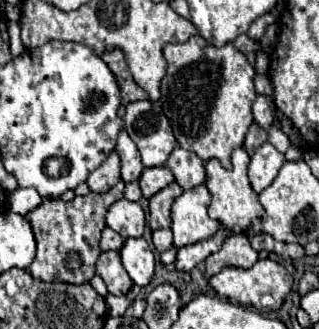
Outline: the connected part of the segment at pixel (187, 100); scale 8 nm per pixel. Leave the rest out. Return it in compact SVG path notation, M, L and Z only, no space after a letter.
M192 36L182 44L166 44L164 58L168 72L162 80L160 102L178 144L198 154L204 162L216 158L230 170L230 156L244 144L248 128L254 122L254 68L232 44L216 48L206 44L202 36Z

